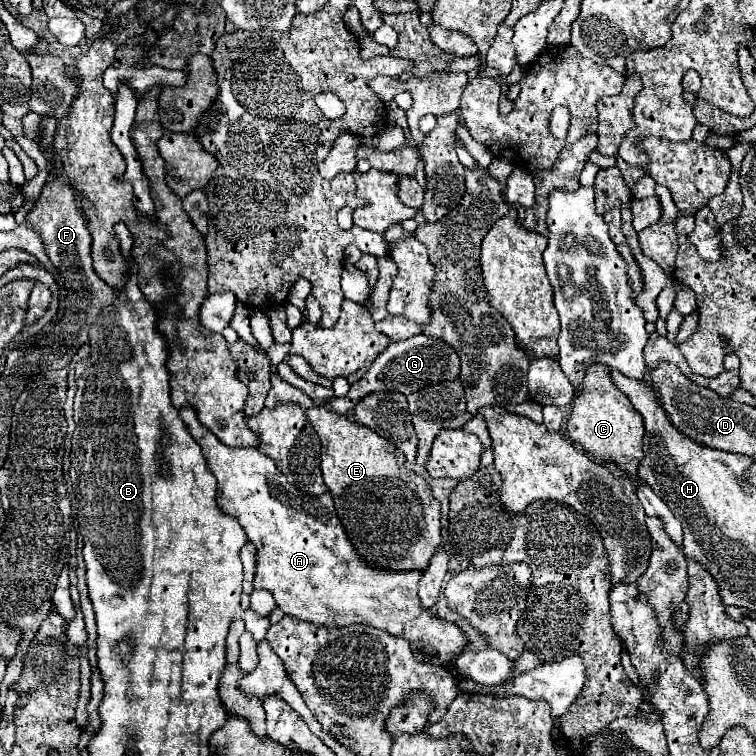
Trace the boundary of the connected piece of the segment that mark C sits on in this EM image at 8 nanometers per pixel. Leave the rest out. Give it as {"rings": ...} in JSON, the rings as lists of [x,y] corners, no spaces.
{"rings":[[[595,363],[587,369],[583,383],[579,385],[579,397],[575,399],[571,413],[565,423],[565,435],[573,443],[581,445],[587,455],[597,463],[611,461],[629,475],[637,473],[639,461],[643,459],[643,417],[631,405],[627,395],[613,385],[611,375],[603,365]]]}

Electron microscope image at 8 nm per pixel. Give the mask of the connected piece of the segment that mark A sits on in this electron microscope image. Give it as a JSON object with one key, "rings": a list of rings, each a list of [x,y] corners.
{"rings":[[[183,407],[179,409],[179,413],[193,439],[201,445],[201,451],[209,463],[211,473],[217,477],[219,509],[241,523],[249,543],[253,543],[257,549],[253,587],[271,591],[273,599],[277,601],[283,613],[321,627],[343,627],[353,623],[365,623],[383,629],[391,635],[405,637],[411,643],[413,655],[419,661],[433,665],[441,665],[445,663],[445,659],[453,659],[465,649],[467,639],[457,625],[437,619],[435,615],[431,615],[431,611],[421,611],[417,599],[417,583],[421,579],[419,571],[405,571],[405,573],[385,571],[361,561],[361,557],[353,551],[353,545],[349,543],[337,519],[333,497],[329,491],[321,497],[301,495],[301,491],[297,491],[287,481],[287,477],[275,467],[273,459],[259,453],[257,449],[239,449],[223,445],[207,427],[199,423],[193,407]]]}

